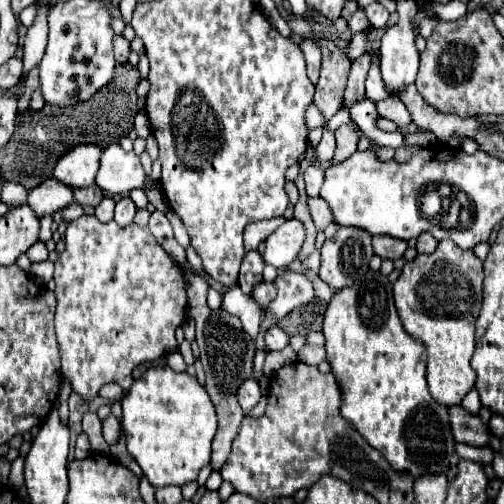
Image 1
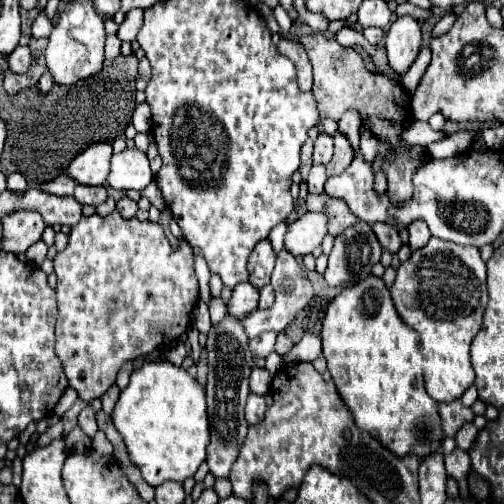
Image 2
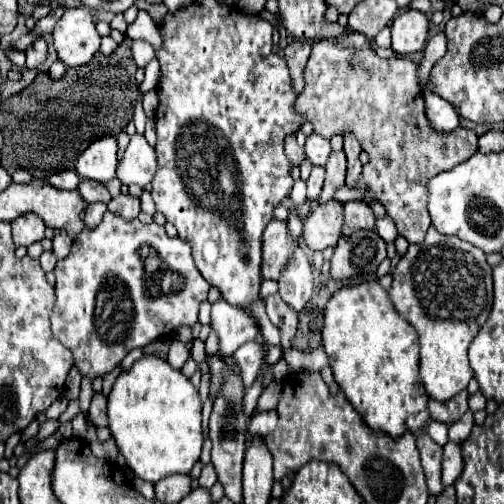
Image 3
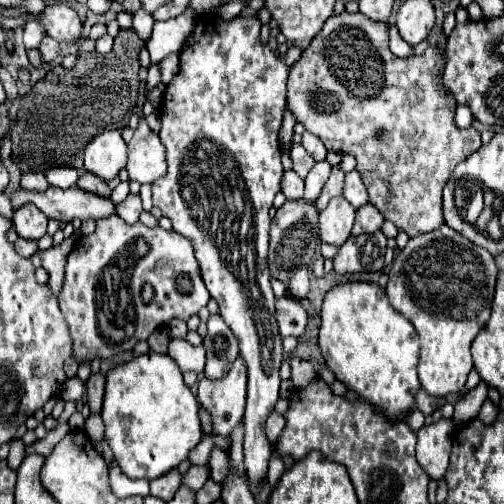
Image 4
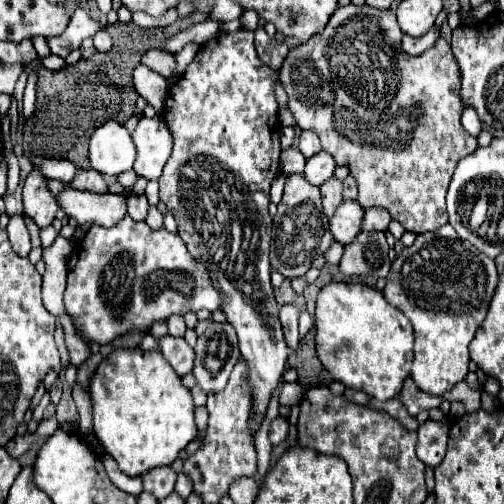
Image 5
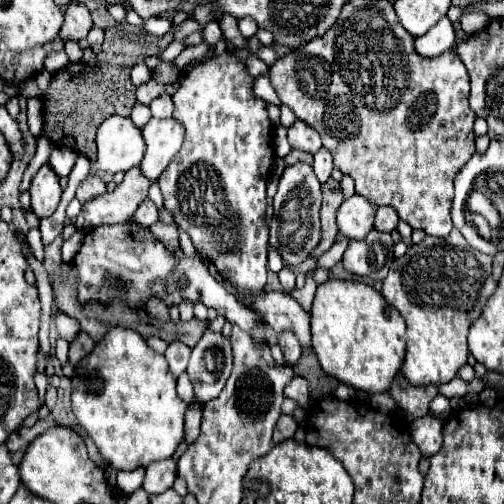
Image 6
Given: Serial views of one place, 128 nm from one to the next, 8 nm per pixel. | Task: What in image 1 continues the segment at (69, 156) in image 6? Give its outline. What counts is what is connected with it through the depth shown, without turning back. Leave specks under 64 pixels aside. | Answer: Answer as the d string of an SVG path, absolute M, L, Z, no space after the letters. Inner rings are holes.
M48 178L48 180L44 180L44 184L40 184L28 192L26 204L32 208L32 212L36 212L36 216L42 218L46 214L64 210L66 206L70 206L72 200L74 198L72 198L70 186L58 182L56 178Z

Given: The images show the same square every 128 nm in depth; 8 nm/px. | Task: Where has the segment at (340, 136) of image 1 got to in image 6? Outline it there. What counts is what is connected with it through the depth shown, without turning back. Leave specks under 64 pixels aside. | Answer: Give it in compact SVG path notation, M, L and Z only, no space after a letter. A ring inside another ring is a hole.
M330 178L328 182L322 184L322 210L320 210L320 220L322 220L322 242L320 246L312 252L314 258L318 258L320 254L324 254L332 244L334 244L334 238L338 234L338 228L336 228L336 212L342 204L342 190L340 190L340 184Z

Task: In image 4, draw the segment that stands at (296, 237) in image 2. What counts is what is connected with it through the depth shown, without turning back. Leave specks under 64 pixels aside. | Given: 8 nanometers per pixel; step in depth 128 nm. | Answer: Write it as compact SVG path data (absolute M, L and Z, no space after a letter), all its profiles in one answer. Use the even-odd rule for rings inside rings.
M344 196L332 198L318 216L320 242L342 246L350 236L354 216L356 216L356 210Z

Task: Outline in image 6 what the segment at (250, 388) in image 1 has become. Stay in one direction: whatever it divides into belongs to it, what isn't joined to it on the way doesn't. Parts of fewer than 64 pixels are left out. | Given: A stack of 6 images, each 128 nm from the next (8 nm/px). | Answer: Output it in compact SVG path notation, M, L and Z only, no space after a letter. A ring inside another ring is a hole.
M282 414L280 420L278 420L278 424L276 424L276 428L274 428L274 438L272 438L272 440L274 440L274 444L284 442L284 440L292 438L294 432L296 432L296 422L294 422L294 418L288 416L288 414Z

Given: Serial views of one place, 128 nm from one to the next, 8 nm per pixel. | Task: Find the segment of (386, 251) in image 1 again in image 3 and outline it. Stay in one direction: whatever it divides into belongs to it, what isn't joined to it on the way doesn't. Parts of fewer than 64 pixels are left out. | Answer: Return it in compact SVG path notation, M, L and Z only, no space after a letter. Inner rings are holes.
M384 216L384 218L378 218L376 220L376 232L380 234L380 238L384 242L394 242L396 236L398 236L398 230L396 230L396 224L390 216Z

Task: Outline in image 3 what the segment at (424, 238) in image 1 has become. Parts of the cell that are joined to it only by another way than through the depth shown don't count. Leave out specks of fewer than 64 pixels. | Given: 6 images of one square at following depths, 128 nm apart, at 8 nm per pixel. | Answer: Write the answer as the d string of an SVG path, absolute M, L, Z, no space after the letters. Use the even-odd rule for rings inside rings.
M352 32L350 36L318 40L312 44L312 54L308 58L304 80L306 88L296 100L298 112L304 112L308 122L314 124L314 132L326 138L334 134L354 134L364 152L368 152L370 162L362 168L360 182L356 188L362 188L368 198L378 198L384 204L388 216L396 222L400 236L404 236L410 244L424 242L426 230L430 228L430 214L426 210L426 184L436 174L454 168L456 164L468 160L478 150L478 136L472 130L454 130L450 134L436 132L426 118L424 98L418 86L418 62L408 58L400 60L384 60L376 56L370 48L370 42L364 34Z

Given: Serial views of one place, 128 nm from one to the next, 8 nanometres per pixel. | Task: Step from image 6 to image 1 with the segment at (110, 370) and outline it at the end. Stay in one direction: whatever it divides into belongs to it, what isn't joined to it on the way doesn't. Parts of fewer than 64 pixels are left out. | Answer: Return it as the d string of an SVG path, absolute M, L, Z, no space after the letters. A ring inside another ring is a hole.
M152 366L146 370L146 376L136 380L132 388L128 390L126 398L122 400L122 424L126 430L128 440L128 452L136 458L140 468L144 470L144 476L154 488L162 486L184 486L186 482L194 482L200 468L210 464L210 444L216 434L216 412L212 408L208 392L198 384L198 380L186 372L178 374L172 368L160 368Z

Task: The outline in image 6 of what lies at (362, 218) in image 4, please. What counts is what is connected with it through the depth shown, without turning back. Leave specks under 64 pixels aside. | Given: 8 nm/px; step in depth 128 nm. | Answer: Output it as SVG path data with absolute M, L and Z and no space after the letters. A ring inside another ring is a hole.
M382 206L382 208L376 208L376 218L374 218L374 230L378 232L392 232L398 224L398 214L394 208L388 208L388 206Z

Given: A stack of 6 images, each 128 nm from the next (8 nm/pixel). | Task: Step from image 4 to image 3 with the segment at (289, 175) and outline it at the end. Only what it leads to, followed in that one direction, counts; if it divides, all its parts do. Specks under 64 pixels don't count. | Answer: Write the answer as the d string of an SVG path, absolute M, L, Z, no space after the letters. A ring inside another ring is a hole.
M296 180L296 182L294 182L294 188L292 188L292 192L290 192L290 200L300 206L300 204L304 202L304 198L306 198L306 184L304 184L302 180ZM289 211L288 229L290 234L292 235L292 238L295 239L294 242L296 242L302 234L304 223L301 218L294 213L296 212Z

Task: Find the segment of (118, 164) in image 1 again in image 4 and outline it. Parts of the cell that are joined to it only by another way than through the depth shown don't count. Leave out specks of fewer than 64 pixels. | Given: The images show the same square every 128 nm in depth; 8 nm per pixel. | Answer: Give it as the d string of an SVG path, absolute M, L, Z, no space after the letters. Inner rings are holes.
M146 120L140 122L132 140L128 142L128 178L140 184L152 184L166 174L166 156L160 136L154 134Z

